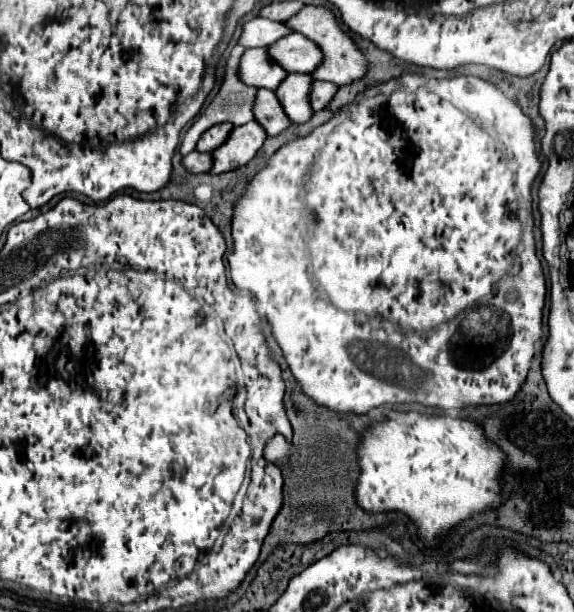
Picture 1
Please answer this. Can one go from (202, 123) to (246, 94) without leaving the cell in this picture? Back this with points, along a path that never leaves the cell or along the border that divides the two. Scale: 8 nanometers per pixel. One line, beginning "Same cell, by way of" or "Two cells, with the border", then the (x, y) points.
Same cell, by way of (221, 104)

